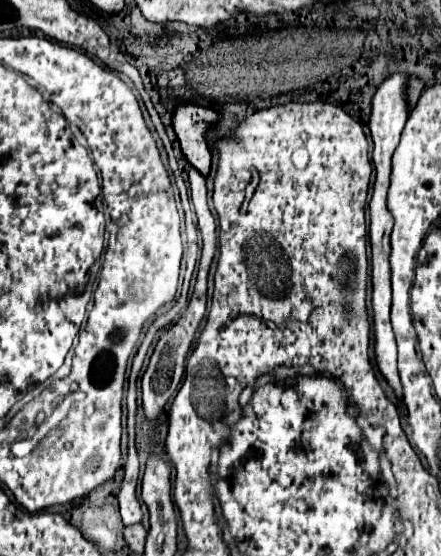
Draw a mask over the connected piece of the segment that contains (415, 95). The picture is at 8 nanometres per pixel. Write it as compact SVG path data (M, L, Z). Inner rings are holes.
M411 75L411 77L409 77L409 89L407 89L407 93L409 93L409 105L411 105L411 107L415 107L415 103L417 103L421 91L423 91L421 79L417 79L417 77Z

